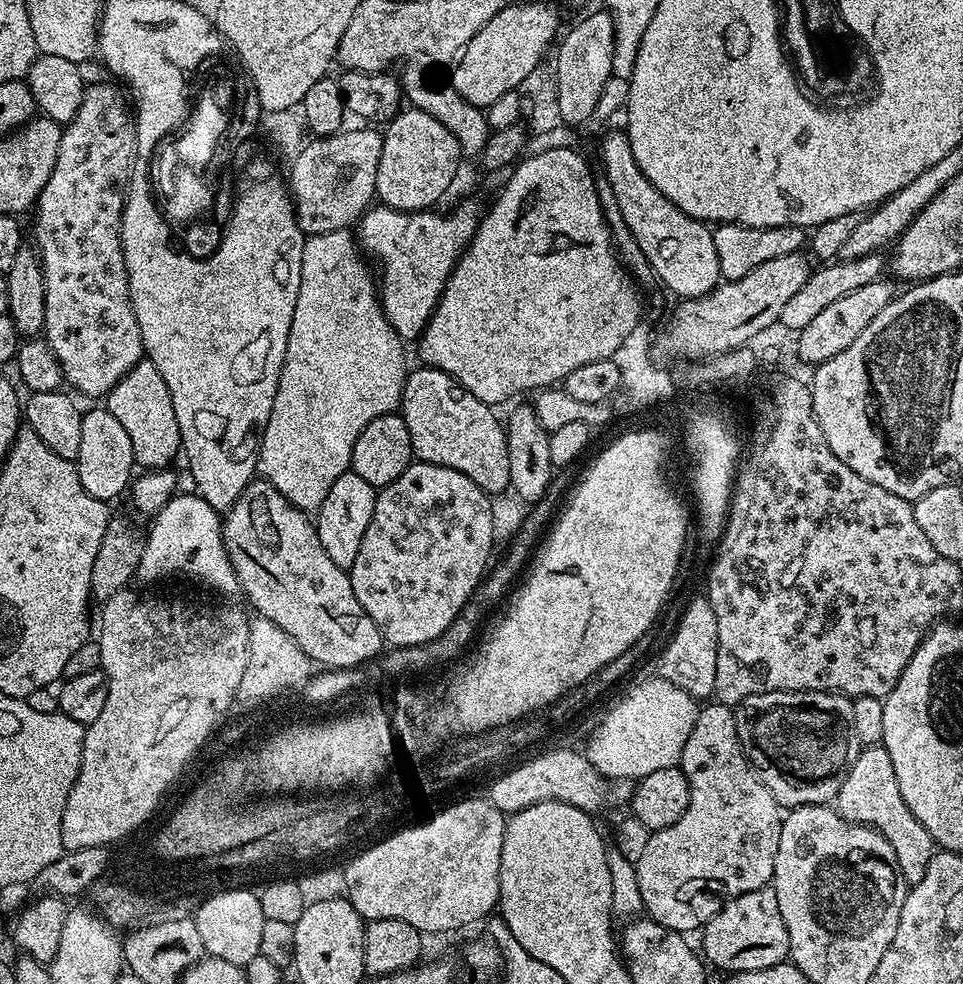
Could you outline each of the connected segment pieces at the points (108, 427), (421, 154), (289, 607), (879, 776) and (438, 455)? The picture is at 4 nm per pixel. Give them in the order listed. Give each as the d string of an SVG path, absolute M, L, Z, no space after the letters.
M107 407L92 408L82 415L82 442L78 446L78 454L74 461L78 470L78 478L82 486L94 498L112 502L115 496L125 495L130 481L133 479L134 461L130 437L119 424L118 418L108 412Z
M414 107L401 111L394 119L387 121L382 135L382 158L378 158L378 178L376 179L376 196L379 203L386 208L396 208L399 212L423 212L431 209L448 192L452 179L456 176L456 167L462 161L460 144L446 130L438 118L430 114L420 112Z
M253 478L250 483L242 490L240 497L233 502L222 516L222 531L224 534L224 549L230 558L230 562L234 566L234 574L240 583L240 592L250 603L256 607L255 615L257 617L274 622L274 626L278 626L286 634L290 634L290 638L294 638L294 642L308 656L309 661L316 660L325 669L354 669L357 666L367 665L367 660L372 660L380 652L380 647L385 647L386 641L381 636L378 626L370 618L370 614L366 614L366 610L362 610L362 606L358 602L358 598L354 598L354 586L352 585L351 575L345 569L334 566L334 562L330 562L330 554L326 554L326 550L322 550L322 542L316 533L316 525L310 519L309 513L302 508L296 508L285 496L279 492L271 484L269 480L263 478Z
M883 746L861 747L858 758L854 758L854 766L850 766L838 790L834 807L843 820L869 825L890 842L905 885L922 882L926 866L930 866L934 855L934 845L926 826L910 814L910 806L902 799L902 790L898 790L898 778L894 775L894 762L890 762L890 754Z
M420 366L420 369L409 371L404 382L402 397L402 415L406 422L406 430L410 430L412 451L417 461L425 464L446 466L450 470L458 470L458 474L466 474L470 482L474 482L482 491L489 494L504 494L509 491L510 454L507 448L508 433L505 425L495 416L493 405L482 402L460 385L459 380L447 376L440 368Z

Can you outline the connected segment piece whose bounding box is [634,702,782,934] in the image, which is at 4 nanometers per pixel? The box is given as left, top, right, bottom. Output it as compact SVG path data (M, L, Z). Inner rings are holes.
M708 702L708 704L699 709L696 713L696 721L694 722L694 730L690 730L690 738L686 738L686 746L680 755L679 767L686 774L688 785L690 786L690 802L686 806L686 810L682 814L682 818L678 818L678 822L674 822L668 828L655 829L649 835L646 842L646 850L642 850L642 858L635 860L637 872L638 890L641 891L641 902L643 911L647 913L651 919L657 920L662 926L666 926L670 930L681 934L695 933L701 927L702 916L699 916L688 903L695 898L699 892L717 892L723 898L731 898L733 896L741 896L750 890L758 890L759 888L769 887L772 883L772 875L774 874L774 858L778 854L778 838L782 834L782 806L774 798L774 794L770 794L770 790L766 790L764 783L758 778L758 774L749 764L746 754L742 750L742 742L738 738L738 730L736 729L736 713L727 704L719 702Z

